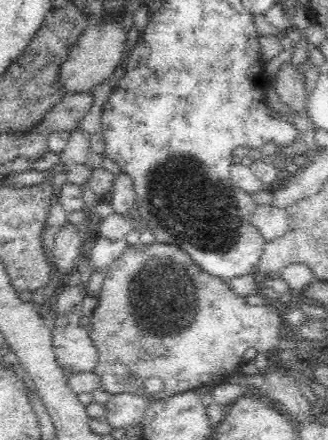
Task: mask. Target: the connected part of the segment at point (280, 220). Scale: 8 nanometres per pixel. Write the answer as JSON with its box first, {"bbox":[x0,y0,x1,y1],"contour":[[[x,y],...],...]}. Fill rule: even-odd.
{"bbox":[252,205,289,243],"contour":[[[262,205],[257,206],[252,223],[266,243],[276,242],[288,232],[289,216],[274,206]]]}

